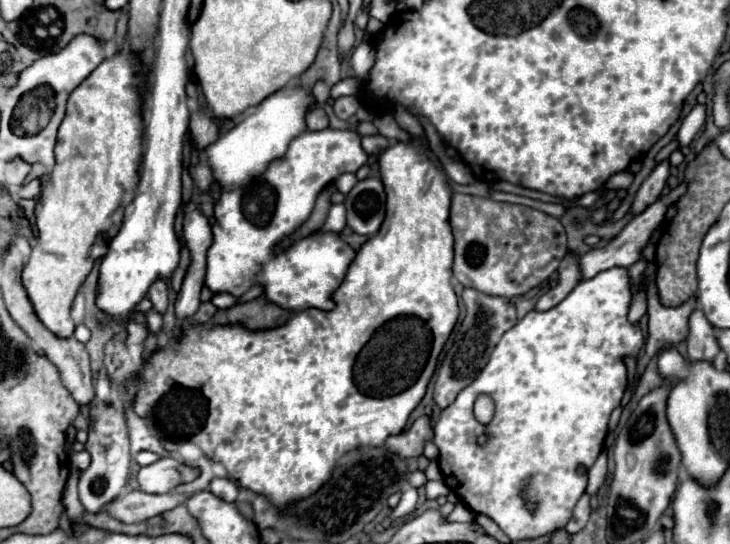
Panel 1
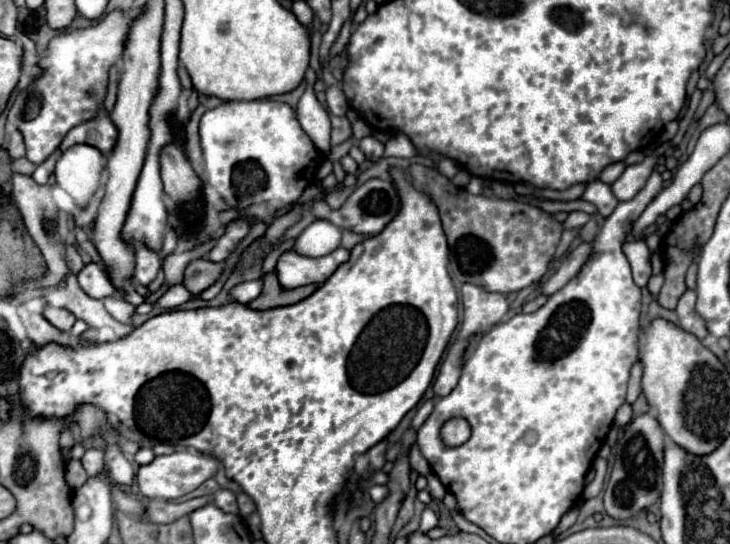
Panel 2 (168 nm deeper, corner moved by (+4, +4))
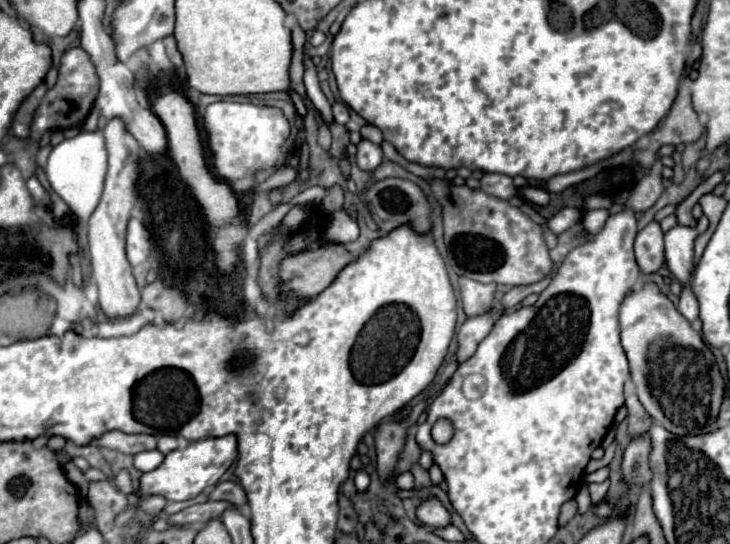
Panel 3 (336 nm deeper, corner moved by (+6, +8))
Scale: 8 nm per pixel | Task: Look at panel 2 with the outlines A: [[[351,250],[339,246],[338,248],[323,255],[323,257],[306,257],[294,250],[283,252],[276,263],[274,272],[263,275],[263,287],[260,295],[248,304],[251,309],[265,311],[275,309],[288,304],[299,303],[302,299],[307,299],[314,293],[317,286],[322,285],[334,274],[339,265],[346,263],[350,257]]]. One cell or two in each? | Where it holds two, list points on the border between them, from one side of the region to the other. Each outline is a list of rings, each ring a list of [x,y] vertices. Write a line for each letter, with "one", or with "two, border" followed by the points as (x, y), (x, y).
A: two, border (275, 271), (279, 283), (288, 289), (309, 283), (317, 285)

